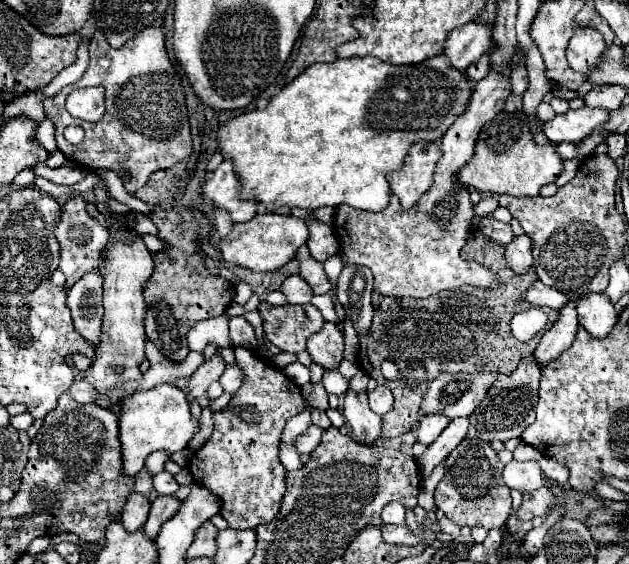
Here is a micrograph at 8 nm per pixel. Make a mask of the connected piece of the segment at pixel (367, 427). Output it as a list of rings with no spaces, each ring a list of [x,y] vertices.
[[[345,392],[345,404],[343,404],[343,416],[347,424],[353,430],[353,436],[361,444],[373,444],[381,436],[383,418],[377,416],[369,404],[367,404],[367,392],[353,394]]]

